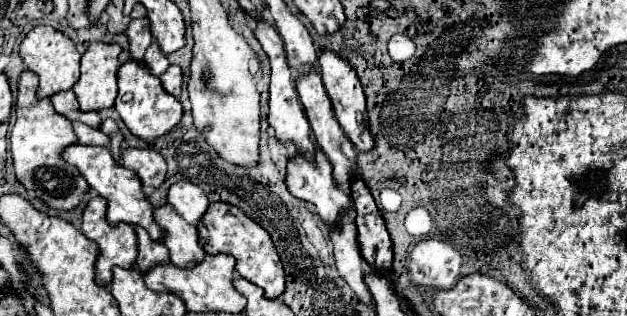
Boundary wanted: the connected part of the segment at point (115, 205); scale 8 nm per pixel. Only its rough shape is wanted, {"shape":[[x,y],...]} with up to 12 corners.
{"shape":[[73,123],[69,165],[107,199],[107,221],[163,233],[133,171],[111,157],[109,137]]}

